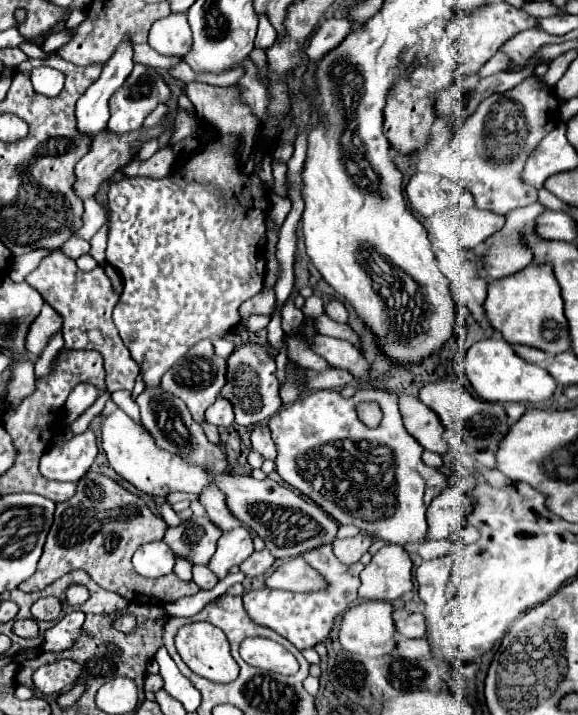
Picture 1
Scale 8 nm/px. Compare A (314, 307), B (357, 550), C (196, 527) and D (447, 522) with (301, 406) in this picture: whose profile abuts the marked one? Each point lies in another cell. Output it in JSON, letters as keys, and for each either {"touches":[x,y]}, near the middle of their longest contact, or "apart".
{"A":"apart","B":{"touches":[368,535]},"C":"apart","D":{"touches":[428,508]}}

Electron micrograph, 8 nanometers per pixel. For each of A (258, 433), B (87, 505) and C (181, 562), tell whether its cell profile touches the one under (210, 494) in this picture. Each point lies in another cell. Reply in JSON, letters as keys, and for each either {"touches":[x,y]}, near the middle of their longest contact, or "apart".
{"A":"apart","B":"apart","C":"apart"}

